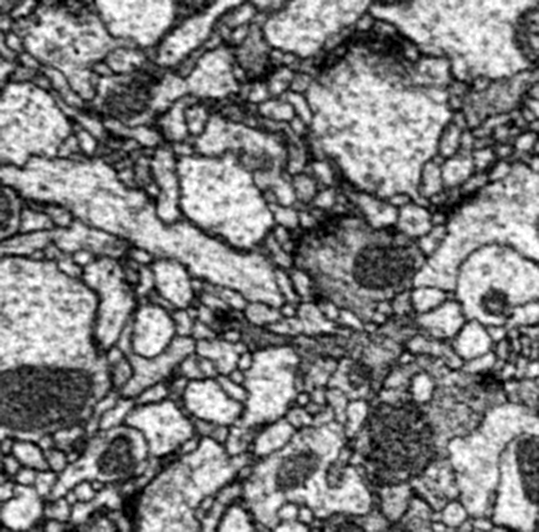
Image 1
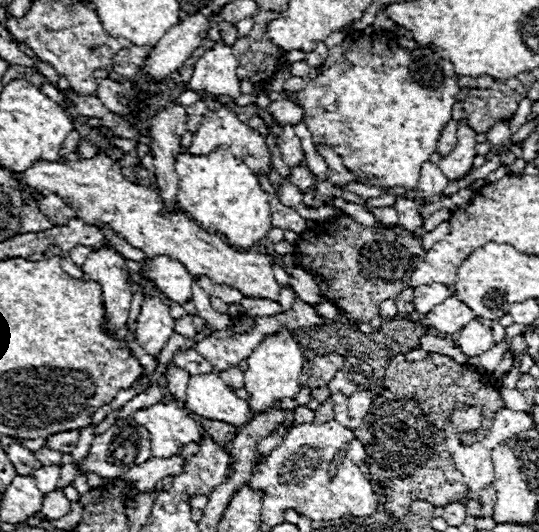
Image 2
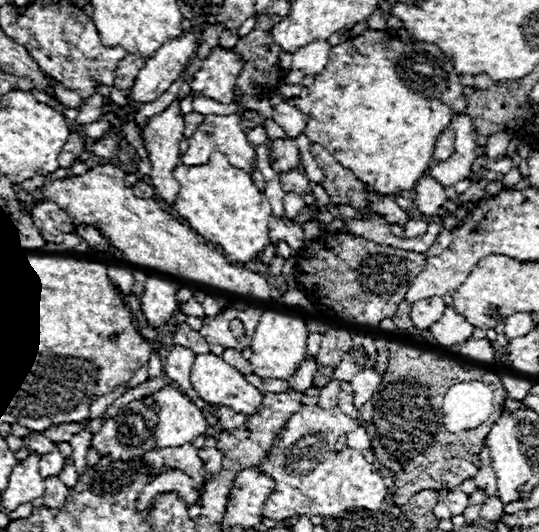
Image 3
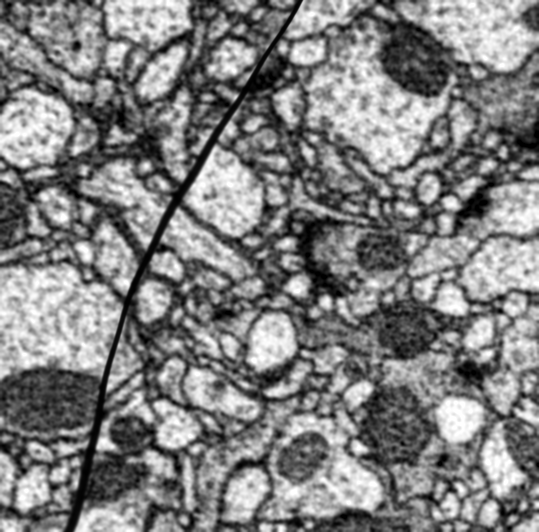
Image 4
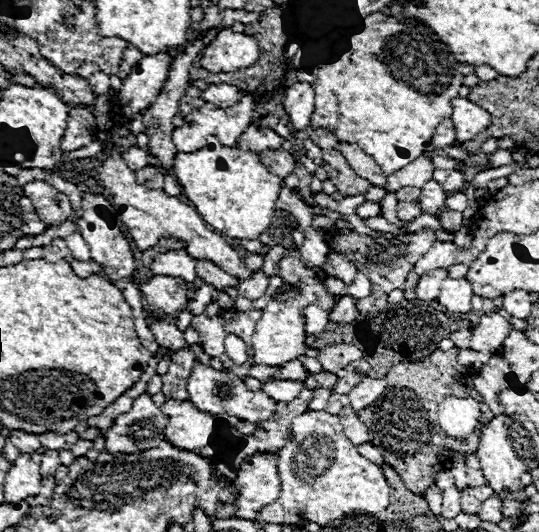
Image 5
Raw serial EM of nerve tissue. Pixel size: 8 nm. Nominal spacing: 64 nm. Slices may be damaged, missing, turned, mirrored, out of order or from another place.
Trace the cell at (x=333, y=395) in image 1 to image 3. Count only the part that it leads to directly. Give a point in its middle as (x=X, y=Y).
(x=346, y=398)

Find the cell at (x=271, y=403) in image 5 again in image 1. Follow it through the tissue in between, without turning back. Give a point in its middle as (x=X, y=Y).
(x=205, y=399)

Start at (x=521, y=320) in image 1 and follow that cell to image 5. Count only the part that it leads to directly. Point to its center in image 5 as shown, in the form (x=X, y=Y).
(x=517, y=303)

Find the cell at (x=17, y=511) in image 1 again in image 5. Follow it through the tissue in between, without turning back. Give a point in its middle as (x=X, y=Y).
(x=23, y=481)

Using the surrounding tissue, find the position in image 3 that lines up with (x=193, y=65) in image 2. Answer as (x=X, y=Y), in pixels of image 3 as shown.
(x=191, y=76)

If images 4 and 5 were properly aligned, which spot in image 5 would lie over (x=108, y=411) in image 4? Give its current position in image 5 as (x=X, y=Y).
(x=117, y=415)

